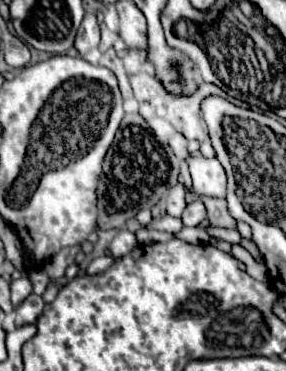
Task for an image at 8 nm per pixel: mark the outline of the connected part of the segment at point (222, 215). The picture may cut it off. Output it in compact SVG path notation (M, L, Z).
M201 198L201 202L207 208L207 218L213 226L221 226L221 228L229 228L235 230L237 222L229 216L227 212L227 202L219 200L219 198Z

